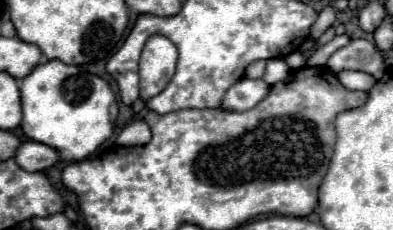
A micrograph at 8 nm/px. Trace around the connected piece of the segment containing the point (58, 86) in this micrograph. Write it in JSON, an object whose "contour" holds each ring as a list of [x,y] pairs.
{"contour":[[[60,61],[38,65],[28,77],[18,81],[22,93],[22,133],[28,139],[56,147],[64,161],[82,161],[102,147],[113,133],[119,107],[110,85],[80,67]]]}

